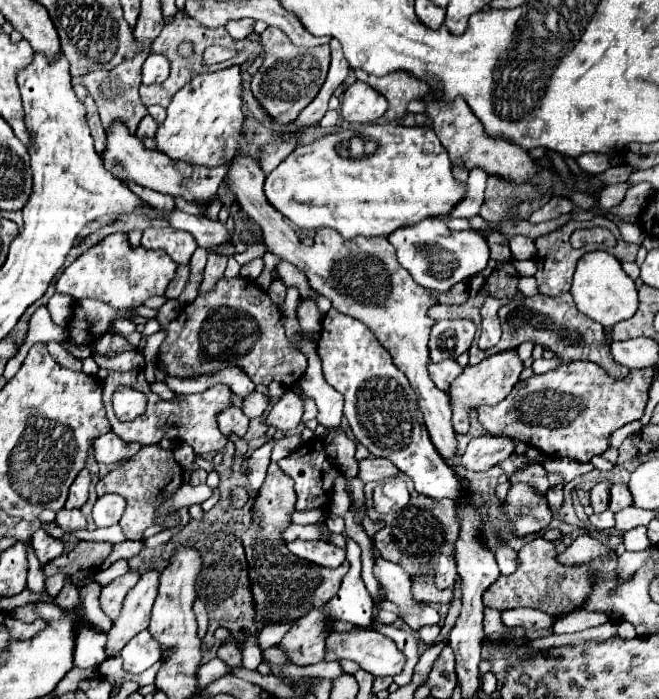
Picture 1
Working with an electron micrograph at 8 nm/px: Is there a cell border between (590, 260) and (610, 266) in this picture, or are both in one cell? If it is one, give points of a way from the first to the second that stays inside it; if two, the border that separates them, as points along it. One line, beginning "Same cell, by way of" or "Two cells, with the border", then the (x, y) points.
Same cell, by way of (600, 267)

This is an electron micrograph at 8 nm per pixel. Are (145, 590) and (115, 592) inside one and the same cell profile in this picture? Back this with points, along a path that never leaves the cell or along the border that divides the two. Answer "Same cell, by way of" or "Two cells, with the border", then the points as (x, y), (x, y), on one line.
Two cells, with the border (112, 620), (117, 619), (121, 615), (122, 603), (125, 602), (126, 595), (130, 592), (130, 589), (136, 586), (141, 574)

